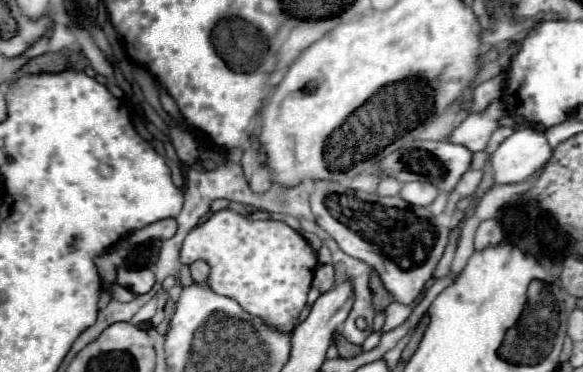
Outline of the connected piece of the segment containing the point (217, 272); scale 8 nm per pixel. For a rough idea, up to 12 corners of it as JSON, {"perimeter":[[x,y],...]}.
{"perimeter":[[229,209],[193,227],[215,293],[291,333],[317,255],[287,223]]}

